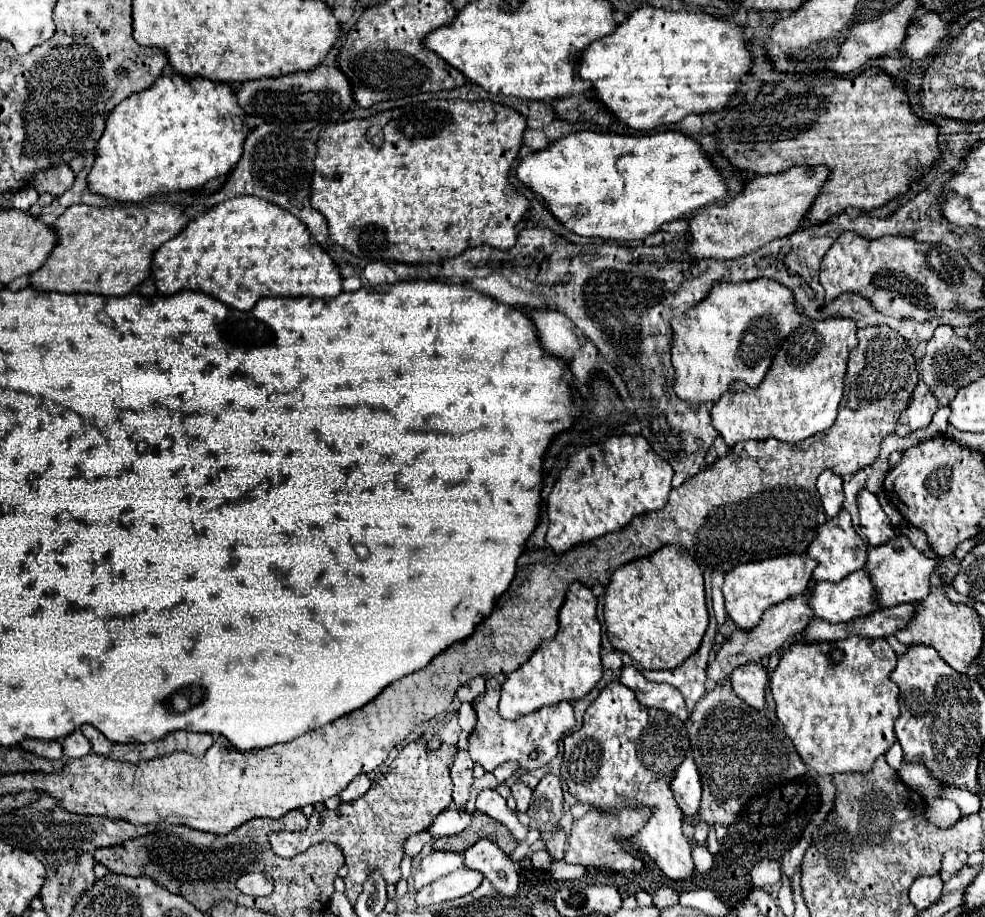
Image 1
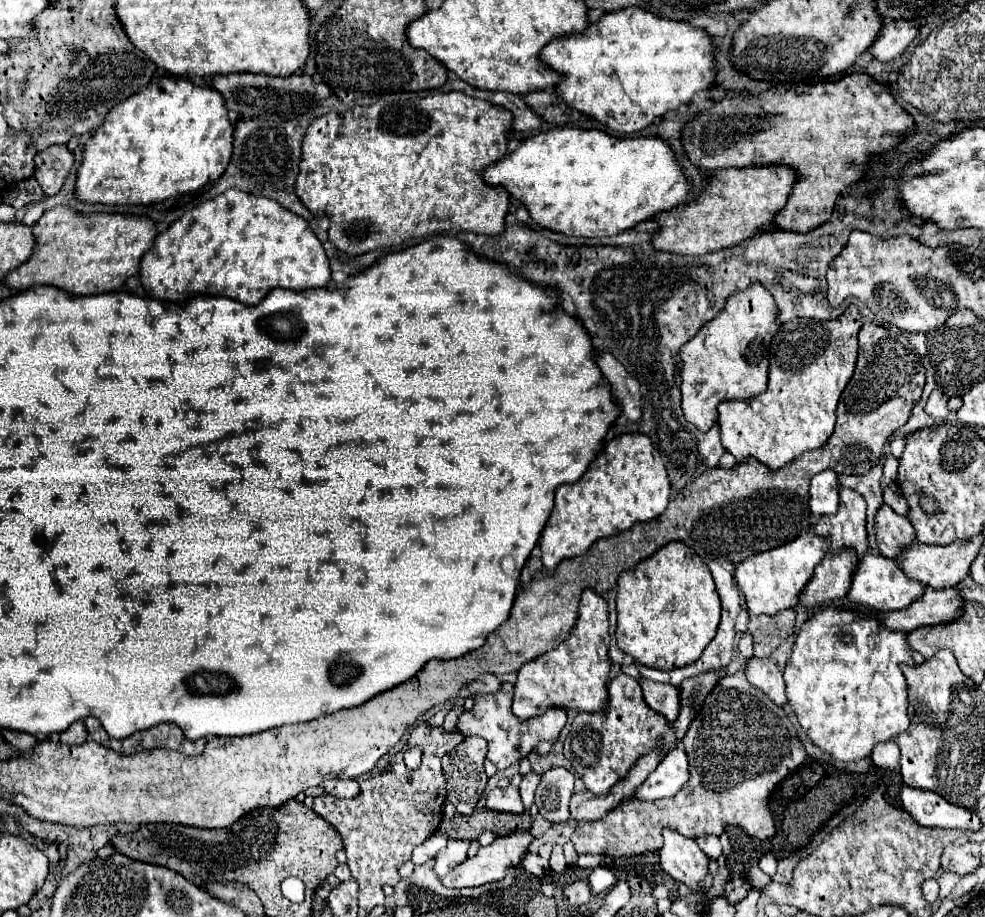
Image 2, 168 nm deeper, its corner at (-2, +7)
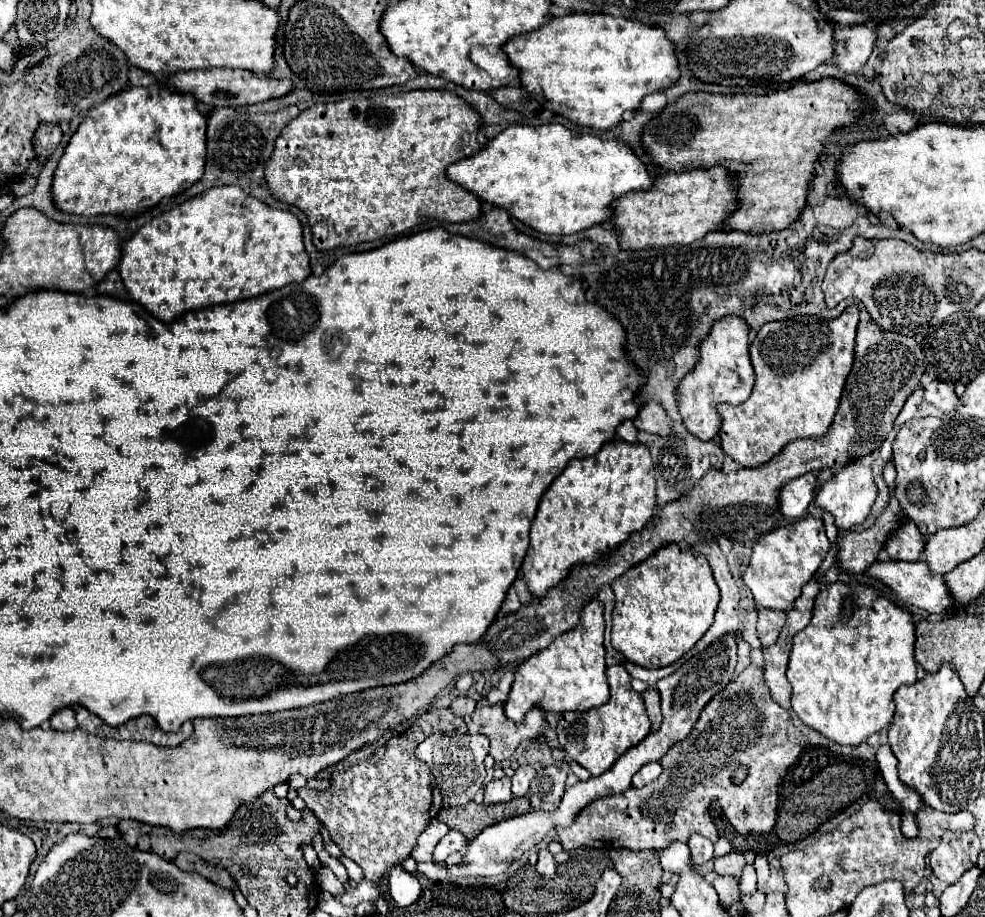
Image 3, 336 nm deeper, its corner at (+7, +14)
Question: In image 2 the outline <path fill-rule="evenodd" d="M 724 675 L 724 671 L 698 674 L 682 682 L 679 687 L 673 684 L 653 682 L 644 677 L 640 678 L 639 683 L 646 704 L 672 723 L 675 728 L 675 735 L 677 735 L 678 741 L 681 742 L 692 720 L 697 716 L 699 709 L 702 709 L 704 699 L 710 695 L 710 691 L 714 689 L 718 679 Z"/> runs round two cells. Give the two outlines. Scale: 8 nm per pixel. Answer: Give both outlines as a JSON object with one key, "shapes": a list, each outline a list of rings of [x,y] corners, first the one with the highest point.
{"shapes":[[[[724,671],[698,674],[693,676],[693,678],[688,678],[688,680],[679,685],[679,716],[672,723],[678,741],[681,742],[683,740],[692,720],[697,716],[699,709],[702,709],[704,699],[710,695],[710,691],[714,689],[718,679],[724,675]]],[[[644,677],[640,678],[639,683],[646,704],[658,714],[665,716],[669,722],[676,721],[680,708],[679,687],[673,684],[653,682]]]]}

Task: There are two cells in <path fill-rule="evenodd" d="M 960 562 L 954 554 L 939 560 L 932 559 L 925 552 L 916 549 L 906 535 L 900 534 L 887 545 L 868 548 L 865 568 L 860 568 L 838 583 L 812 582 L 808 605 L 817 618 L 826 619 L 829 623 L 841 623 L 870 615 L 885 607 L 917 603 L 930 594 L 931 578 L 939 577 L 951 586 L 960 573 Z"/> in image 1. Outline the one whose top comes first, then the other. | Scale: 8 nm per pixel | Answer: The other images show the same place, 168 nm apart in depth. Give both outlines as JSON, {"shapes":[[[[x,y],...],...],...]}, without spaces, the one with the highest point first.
{"shapes":[[[[900,534],[896,540],[881,547],[868,548],[865,568],[869,571],[872,584],[877,589],[877,603],[880,608],[894,607],[906,603],[917,603],[928,597],[931,591],[931,578],[939,577],[944,583],[952,585],[960,573],[960,562],[955,555],[941,557],[939,560],[916,549],[906,535]]],[[[860,568],[838,583],[812,582],[807,601],[817,618],[826,619],[829,623],[847,622],[882,609],[877,603],[877,589],[872,584],[867,568]]]]}

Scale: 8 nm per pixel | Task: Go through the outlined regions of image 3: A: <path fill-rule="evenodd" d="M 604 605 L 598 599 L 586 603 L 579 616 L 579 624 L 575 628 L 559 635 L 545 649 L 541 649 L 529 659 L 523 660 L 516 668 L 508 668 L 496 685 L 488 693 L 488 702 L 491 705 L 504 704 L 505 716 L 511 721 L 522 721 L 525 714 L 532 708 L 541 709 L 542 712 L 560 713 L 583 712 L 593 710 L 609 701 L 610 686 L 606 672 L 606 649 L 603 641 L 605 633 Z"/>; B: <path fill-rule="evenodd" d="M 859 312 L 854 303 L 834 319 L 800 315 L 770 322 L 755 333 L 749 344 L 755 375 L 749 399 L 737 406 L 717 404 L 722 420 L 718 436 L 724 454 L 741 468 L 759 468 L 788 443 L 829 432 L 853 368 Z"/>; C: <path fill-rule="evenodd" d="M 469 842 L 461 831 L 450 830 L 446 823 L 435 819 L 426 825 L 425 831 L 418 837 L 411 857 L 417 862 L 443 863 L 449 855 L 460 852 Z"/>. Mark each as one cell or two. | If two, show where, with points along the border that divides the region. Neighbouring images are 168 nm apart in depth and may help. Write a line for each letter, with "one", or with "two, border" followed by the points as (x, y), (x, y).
A: two, border (515, 669), (510, 687), (504, 704)
B: one
C: two, border (449, 829), (433, 848), (432, 857), (434, 860)

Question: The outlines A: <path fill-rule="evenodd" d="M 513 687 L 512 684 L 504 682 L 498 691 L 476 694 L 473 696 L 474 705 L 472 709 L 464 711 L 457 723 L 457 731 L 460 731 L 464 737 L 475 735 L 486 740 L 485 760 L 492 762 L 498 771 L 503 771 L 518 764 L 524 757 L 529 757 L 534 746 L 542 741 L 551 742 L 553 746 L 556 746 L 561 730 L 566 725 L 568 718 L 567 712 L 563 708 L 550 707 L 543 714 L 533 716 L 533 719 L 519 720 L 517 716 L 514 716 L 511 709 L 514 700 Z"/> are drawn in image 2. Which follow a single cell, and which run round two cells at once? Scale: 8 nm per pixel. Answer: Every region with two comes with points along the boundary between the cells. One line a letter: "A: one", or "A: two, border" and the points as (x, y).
A: one

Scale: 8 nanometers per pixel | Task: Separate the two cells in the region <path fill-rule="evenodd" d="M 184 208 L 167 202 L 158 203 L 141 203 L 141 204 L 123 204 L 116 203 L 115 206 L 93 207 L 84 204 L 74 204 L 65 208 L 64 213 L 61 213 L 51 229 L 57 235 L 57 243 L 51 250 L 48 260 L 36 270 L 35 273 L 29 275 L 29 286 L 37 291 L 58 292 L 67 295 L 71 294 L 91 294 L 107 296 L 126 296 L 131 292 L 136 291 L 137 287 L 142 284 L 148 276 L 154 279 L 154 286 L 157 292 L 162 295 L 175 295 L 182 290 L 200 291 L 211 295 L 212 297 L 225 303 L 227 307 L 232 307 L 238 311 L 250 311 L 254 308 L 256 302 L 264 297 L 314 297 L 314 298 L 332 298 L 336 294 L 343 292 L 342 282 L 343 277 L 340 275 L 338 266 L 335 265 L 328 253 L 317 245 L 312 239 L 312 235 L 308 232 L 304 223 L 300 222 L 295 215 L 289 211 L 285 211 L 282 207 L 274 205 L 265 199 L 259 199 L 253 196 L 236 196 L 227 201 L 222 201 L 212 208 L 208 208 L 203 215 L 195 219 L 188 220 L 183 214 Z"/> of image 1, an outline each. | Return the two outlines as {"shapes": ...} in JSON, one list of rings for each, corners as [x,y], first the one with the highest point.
{"shapes":[[[[236,196],[208,208],[203,215],[187,220],[182,231],[156,249],[151,276],[157,292],[175,295],[182,290],[200,291],[238,311],[250,311],[264,297],[332,298],[343,292],[343,277],[328,253],[312,239],[295,215],[265,199]]],[[[167,202],[123,204],[115,206],[93,207],[84,204],[74,204],[65,208],[51,229],[57,235],[57,243],[51,250],[48,260],[29,275],[29,286],[37,291],[58,292],[67,295],[91,294],[107,296],[126,296],[136,291],[148,276],[151,276],[151,264],[154,252],[166,241],[173,239],[187,224],[184,208]]]]}

